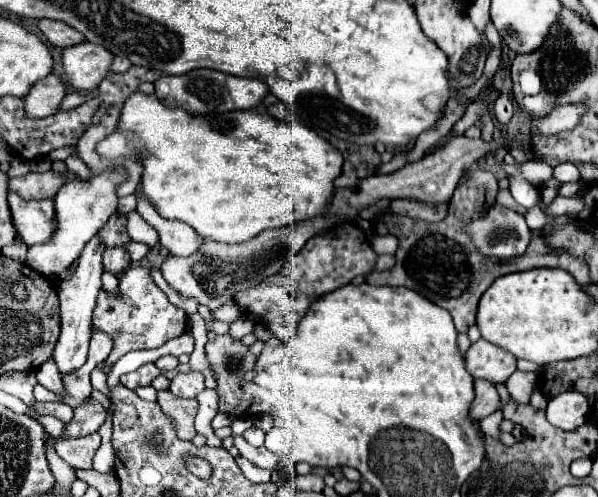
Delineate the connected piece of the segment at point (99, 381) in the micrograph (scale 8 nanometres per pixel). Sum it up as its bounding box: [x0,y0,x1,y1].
[92,368,110,398]

